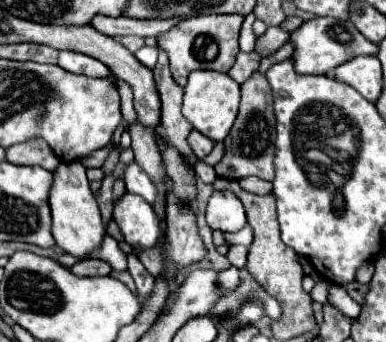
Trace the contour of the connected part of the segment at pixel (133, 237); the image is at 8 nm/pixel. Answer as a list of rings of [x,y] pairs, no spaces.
[[[125,192],[113,204],[113,220],[125,236],[125,242],[139,254],[145,248],[157,246],[157,234],[161,234],[161,222],[153,214],[151,204],[141,196]]]

